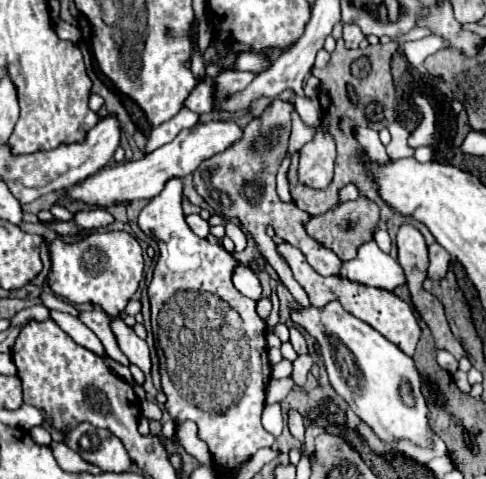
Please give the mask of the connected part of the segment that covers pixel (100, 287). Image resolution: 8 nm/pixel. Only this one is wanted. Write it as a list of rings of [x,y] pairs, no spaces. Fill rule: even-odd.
[[[90,232],[76,242],[56,238],[50,244],[50,260],[52,270],[48,284],[54,294],[68,298],[74,304],[96,304],[108,314],[118,314],[124,310],[130,296],[138,290],[144,270],[142,248],[136,238],[126,232]]]

